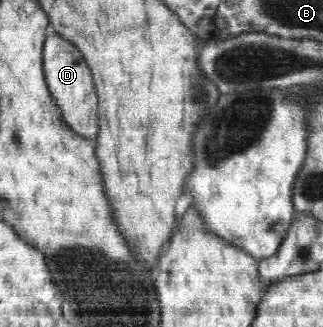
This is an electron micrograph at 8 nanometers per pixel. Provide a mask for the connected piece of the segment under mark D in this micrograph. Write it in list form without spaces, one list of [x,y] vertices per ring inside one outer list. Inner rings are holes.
[[[60,34],[46,38],[43,44],[43,69],[45,81],[53,95],[57,108],[61,110],[61,118],[76,134],[90,140],[97,140],[99,108],[95,91],[93,74],[86,64],[83,54]]]

